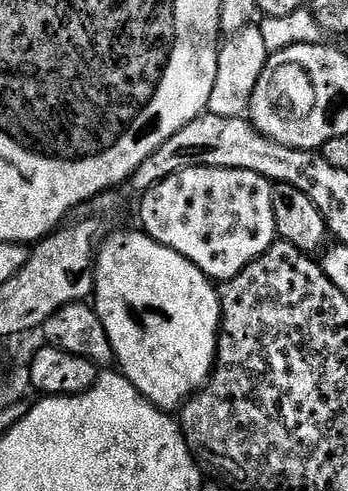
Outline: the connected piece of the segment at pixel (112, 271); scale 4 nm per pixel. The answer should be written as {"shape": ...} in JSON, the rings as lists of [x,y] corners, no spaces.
{"shape":[[[142,229],[119,230],[116,234],[109,235],[104,242],[102,239],[98,243],[97,253],[93,258],[93,308],[99,313],[101,324],[105,324],[105,332],[109,336],[111,351],[115,353],[115,362],[123,377],[129,379],[137,388],[139,395],[145,401],[153,403],[158,410],[164,412],[178,411],[183,403],[191,395],[196,394],[210,378],[211,372],[215,368],[215,350],[219,347],[219,323],[221,321],[219,291],[213,285],[212,279],[201,272],[201,268],[197,268],[192,262],[185,260],[185,256],[173,252],[173,248],[165,248],[165,244],[153,240]]]}

